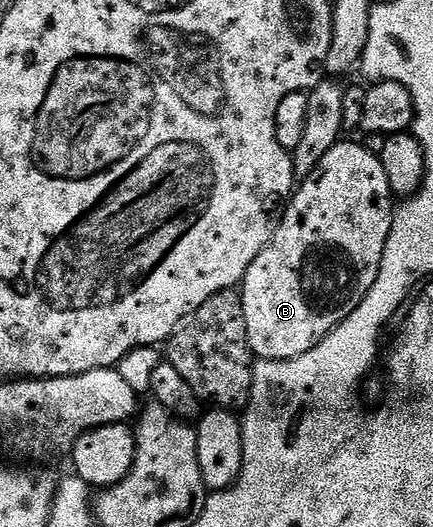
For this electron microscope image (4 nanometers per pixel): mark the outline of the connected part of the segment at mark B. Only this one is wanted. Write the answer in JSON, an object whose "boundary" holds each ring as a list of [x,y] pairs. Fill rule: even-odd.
{"boundary":[[[339,140],[332,152],[320,160],[316,172],[301,179],[272,240],[252,260],[241,280],[248,344],[255,359],[283,362],[316,348],[362,303],[372,284],[376,284],[384,244],[388,244],[388,232],[394,223],[396,198],[390,192],[381,157],[361,141],[350,141],[354,140]]]}

